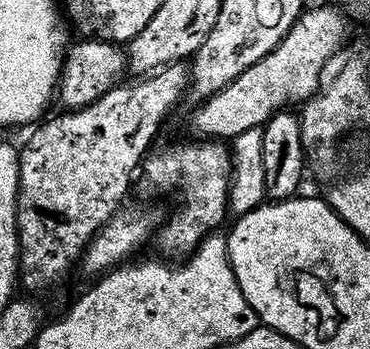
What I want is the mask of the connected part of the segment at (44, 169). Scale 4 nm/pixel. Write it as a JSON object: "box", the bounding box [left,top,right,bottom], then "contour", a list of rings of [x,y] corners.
{"box":[17,62,189,290],"contour":[[[183,62],[170,63],[154,72],[148,73],[146,76],[135,80],[132,86],[123,86],[117,84],[112,90],[101,95],[99,99],[88,106],[80,106],[78,108],[68,109],[67,114],[59,114],[56,118],[48,117],[46,120],[40,121],[34,127],[35,130],[27,138],[27,143],[22,143],[19,151],[19,195],[17,196],[17,232],[19,233],[19,273],[18,277],[27,286],[36,286],[39,290],[47,290],[54,282],[59,282],[71,270],[71,258],[78,259],[87,243],[95,233],[109,221],[110,218],[124,205],[123,197],[127,194],[127,189],[131,186],[131,177],[136,177],[137,171],[140,169],[141,163],[147,157],[152,149],[151,141],[155,138],[155,133],[159,130],[159,125],[163,122],[163,117],[182,100],[183,94],[189,90],[189,70]]]}

